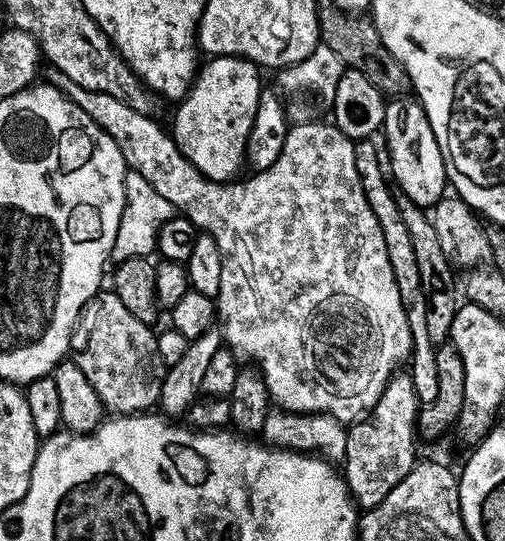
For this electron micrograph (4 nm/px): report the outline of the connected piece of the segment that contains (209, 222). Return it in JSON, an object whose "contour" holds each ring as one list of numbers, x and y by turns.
{"contour":[[55,69,49,70,49,75,47,82,51,86,57,87,64,95,68,96,69,99,73,99,76,104,82,109,82,113,86,113,86,117,90,117,98,126,103,129,107,135,114,141,114,145,118,145,118,149,122,153,124,158,124,166,129,171,134,173,140,173,142,177,150,183,151,188,159,194,159,196,164,197,166,201,172,203,173,208,179,214,183,215,184,218,191,221,191,223,196,226,203,234,214,237,214,241,218,245,218,253,222,253,222,285,220,286,219,295,215,296,215,306,218,308,218,319,221,323,224,322,224,327,222,326,222,339,226,344,228,350,233,351,236,354,237,360,240,361,255,361,260,371,264,375,264,380,266,381,266,389,268,390,268,398,273,404,281,411,293,411,299,415,319,415,321,413,334,417,339,423,345,425,351,425,364,418,365,414,372,410,373,405,378,401,378,397,382,397,382,393,386,389,386,385,392,380,393,375,397,374,400,362,407,360,413,352,412,337,410,331,410,325,407,324,407,313,404,312,404,307,402,299,399,297,398,293,398,284,394,277,394,271,390,265,390,259,387,256,386,243,383,241,382,228,378,223,378,218,374,215,373,210,370,207,369,202,366,199,366,193,362,189,362,183,359,181,359,175,357,166,355,165,355,142,348,139,345,135,336,128,331,122,328,123,319,123,319,121,313,121,310,123,298,123,292,126,289,126,288,132,285,135,285,144,282,145,282,151,278,154,278,159,274,161,269,168,266,168,264,171,256,171,252,173,249,179,244,179,241,183,236,183,237,181,229,181,227,183,219,183,213,179,207,179,205,175,199,171,193,163,187,159,182,152,178,149,178,145,172,140,171,134,167,130,164,131,159,127,155,122,157,121,153,116,143,115,138,113,138,109,130,109,130,105,126,105,126,101,118,101,118,97,110,97,110,93,98,93,97,91,87,91,82,89,82,85,74,85,74,81,70,81,70,77,66,77,62,72]]}

